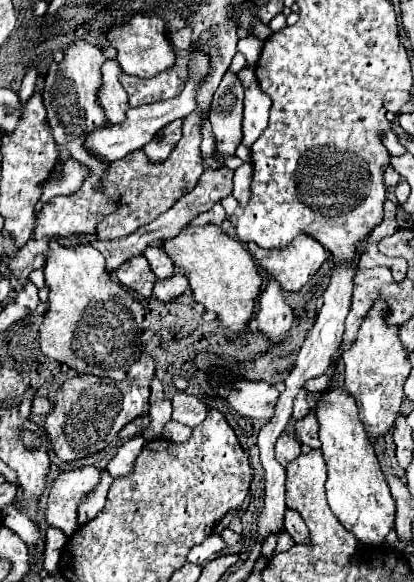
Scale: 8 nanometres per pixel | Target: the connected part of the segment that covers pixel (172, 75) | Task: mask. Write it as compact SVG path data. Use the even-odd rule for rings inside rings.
M173 46L173 52L175 64L153 78L137 78L129 74L119 76L119 82L129 94L131 108L159 100L169 100L181 94L181 90L189 80L189 50L179 50Z

